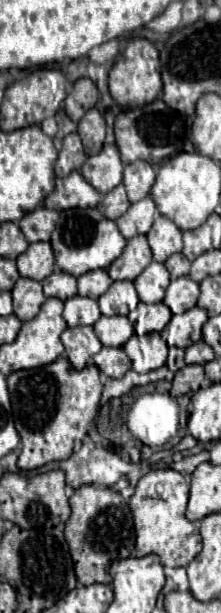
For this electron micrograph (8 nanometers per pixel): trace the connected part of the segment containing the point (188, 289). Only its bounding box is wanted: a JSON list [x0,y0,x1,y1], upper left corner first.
[164,277,198,313]

